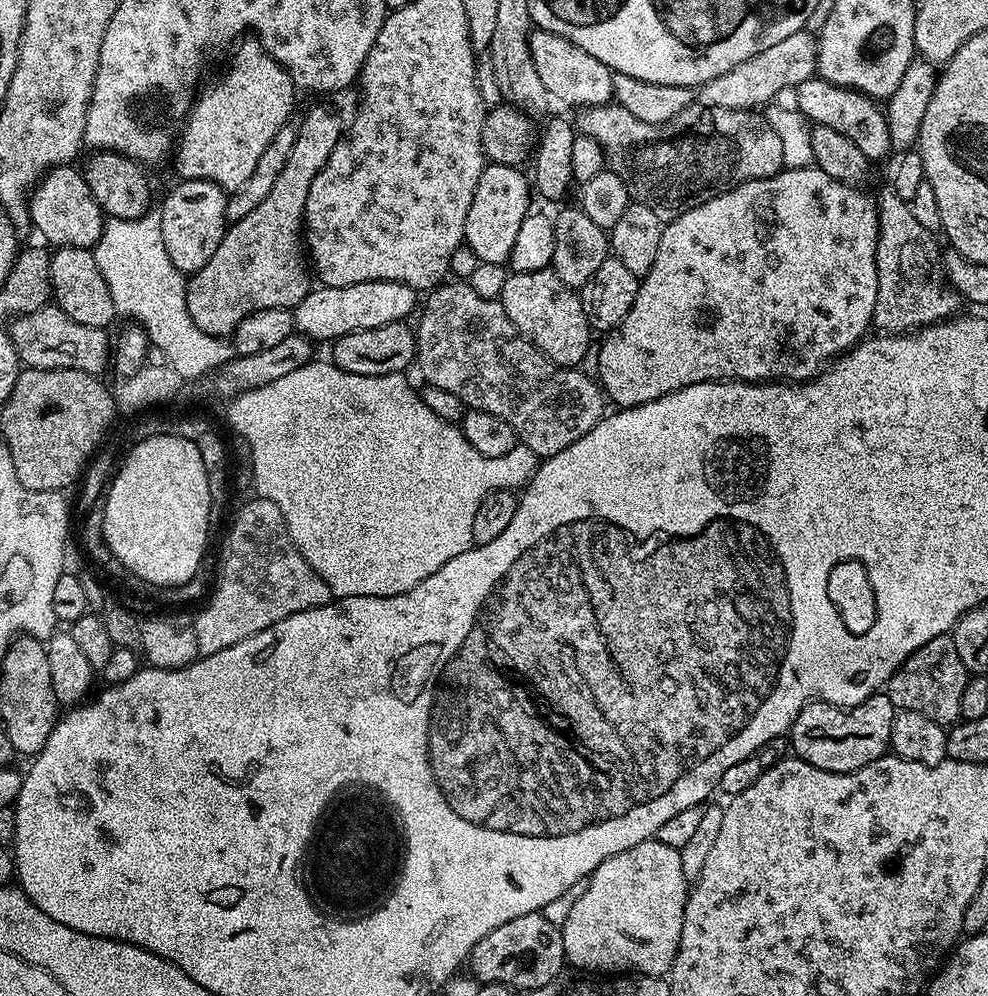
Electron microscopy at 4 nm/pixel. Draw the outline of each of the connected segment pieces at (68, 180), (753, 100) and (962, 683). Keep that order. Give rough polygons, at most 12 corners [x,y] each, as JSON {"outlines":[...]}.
{"outlines":[[[72,164],[49,168],[28,219],[56,248],[95,249],[106,217]],[[795,32],[700,85],[705,108],[759,109],[813,79],[817,37]],[[951,635],[900,664],[886,694],[899,711],[951,726],[969,675]]]}

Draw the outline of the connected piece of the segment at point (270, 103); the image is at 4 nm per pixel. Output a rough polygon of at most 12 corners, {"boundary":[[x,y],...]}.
{"boundary":[[255,38],[197,95],[181,181],[246,186],[298,89]]}

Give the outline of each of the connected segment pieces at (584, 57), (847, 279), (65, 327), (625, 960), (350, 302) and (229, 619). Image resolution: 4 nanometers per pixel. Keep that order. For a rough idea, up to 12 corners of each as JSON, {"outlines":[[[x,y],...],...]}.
{"outlines":[[[553,32],[529,36],[549,97],[573,110],[613,99],[613,71]],[[815,166],[665,223],[617,409],[865,339],[878,204]],[[55,303],[10,324],[24,368],[100,376],[114,344]],[[643,840],[587,877],[562,925],[588,974],[667,977],[690,881]],[[385,280],[316,286],[298,302],[299,335],[331,342],[407,321],[415,288]],[[261,496],[237,510],[208,605],[218,654],[334,599]]]}

